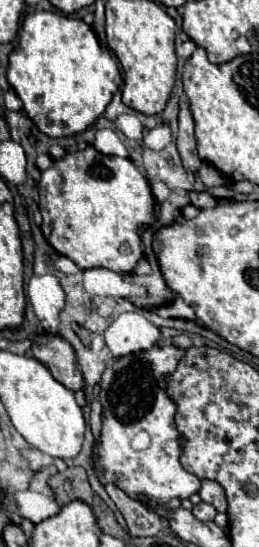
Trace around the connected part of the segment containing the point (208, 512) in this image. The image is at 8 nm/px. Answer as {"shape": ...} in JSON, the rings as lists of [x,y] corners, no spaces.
{"shape":[[[199,503],[199,505],[195,505],[193,507],[193,515],[199,519],[199,521],[213,521],[213,517],[217,515],[217,511],[211,507],[211,505],[207,505],[207,503]]]}

